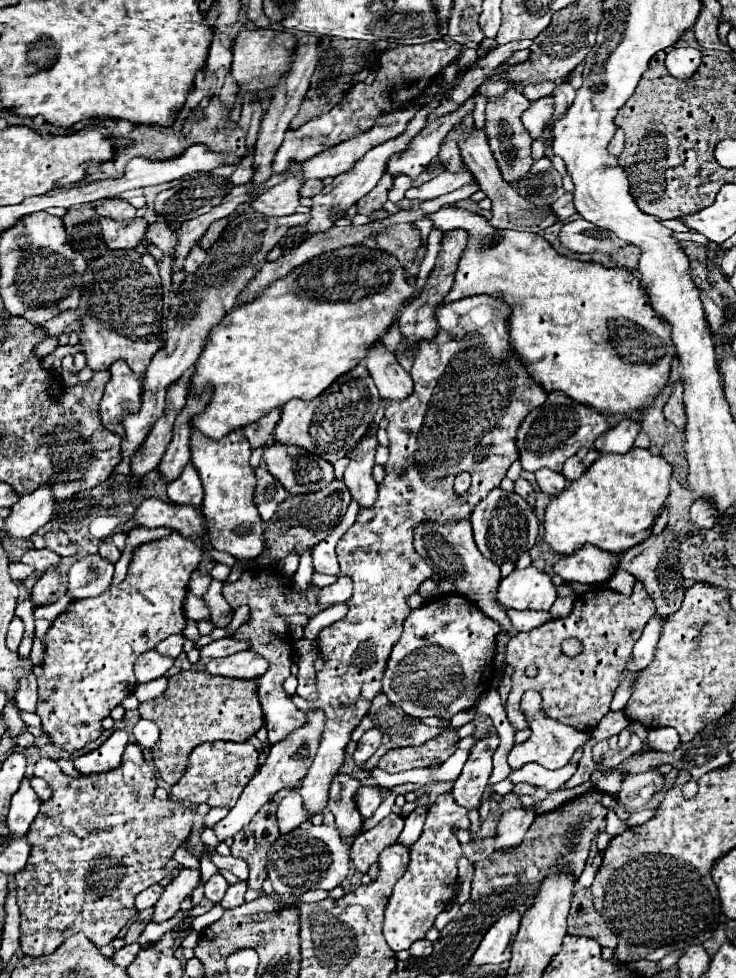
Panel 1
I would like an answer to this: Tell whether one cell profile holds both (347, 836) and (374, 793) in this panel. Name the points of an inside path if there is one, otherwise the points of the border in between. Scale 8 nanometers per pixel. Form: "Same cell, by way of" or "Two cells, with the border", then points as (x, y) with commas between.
Two cells, with the border (361, 786), (358, 788), (358, 790), (355, 791), (354, 800), (355, 805), (358, 807), (359, 813), (365, 819)

